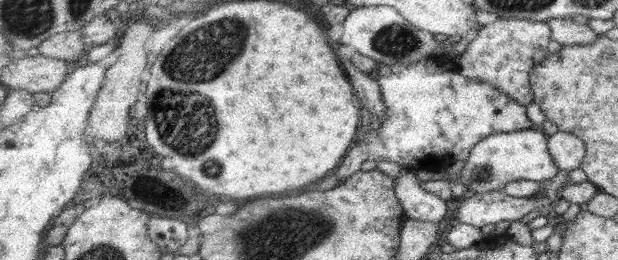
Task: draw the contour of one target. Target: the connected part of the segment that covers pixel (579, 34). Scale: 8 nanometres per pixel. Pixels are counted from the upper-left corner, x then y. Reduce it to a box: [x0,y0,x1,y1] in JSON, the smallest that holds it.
[551,18,600,46]

